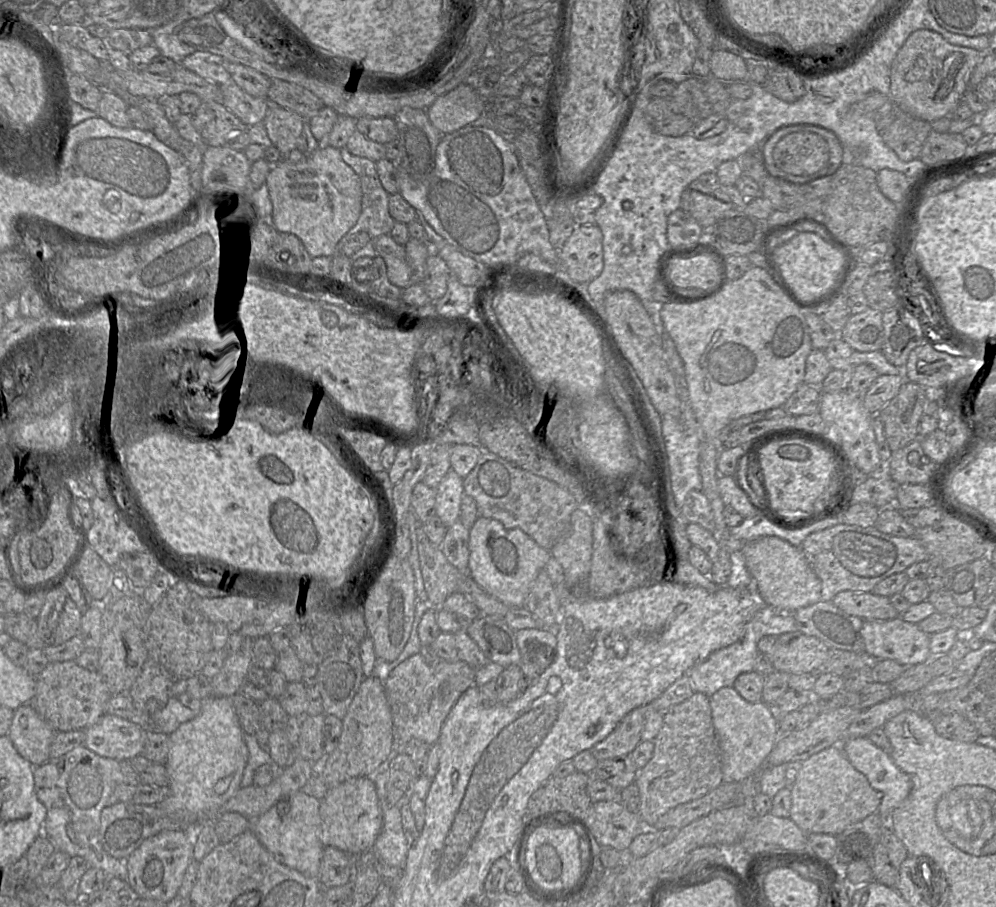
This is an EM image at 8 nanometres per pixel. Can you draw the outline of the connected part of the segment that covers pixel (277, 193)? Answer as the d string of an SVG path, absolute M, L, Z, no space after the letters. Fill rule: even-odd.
M321 145L300 162L282 159L272 165L265 184L272 202L270 222L278 232L298 237L312 258L334 256L339 240L361 213L360 178L343 161L340 149L330 145Z

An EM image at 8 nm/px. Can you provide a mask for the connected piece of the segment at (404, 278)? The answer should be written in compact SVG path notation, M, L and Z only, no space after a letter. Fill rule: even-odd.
M389 234L374 238L373 245L377 255L386 263L390 282L400 289L410 286L410 270L406 261L405 247L396 243Z

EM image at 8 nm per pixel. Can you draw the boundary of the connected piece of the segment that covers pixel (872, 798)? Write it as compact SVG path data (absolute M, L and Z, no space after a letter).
M841 745L825 748L802 761L790 790L789 817L807 834L837 836L870 814L877 813L882 801L882 793L875 790L867 777L850 763Z

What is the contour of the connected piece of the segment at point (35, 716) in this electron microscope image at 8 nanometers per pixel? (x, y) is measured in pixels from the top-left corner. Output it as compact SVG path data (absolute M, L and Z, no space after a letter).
M30 704L22 705L14 711L7 735L17 752L34 767L50 759L50 745L56 731Z

